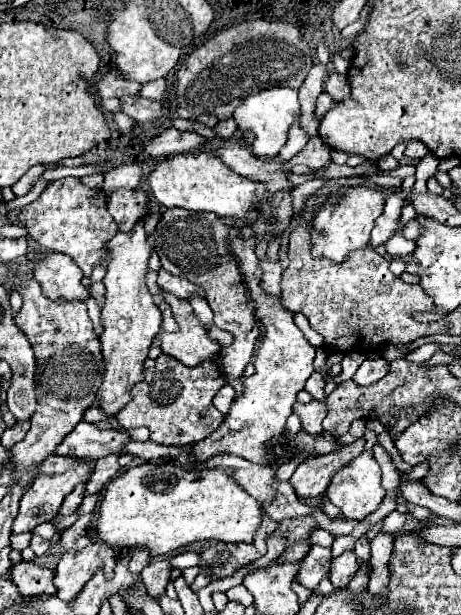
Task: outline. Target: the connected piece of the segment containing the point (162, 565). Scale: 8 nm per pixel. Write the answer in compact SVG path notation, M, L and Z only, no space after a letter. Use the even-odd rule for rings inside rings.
M156 558L150 566L142 570L142 582L150 594L150 598L160 598L166 592L166 584L170 580L170 562L168 558Z

